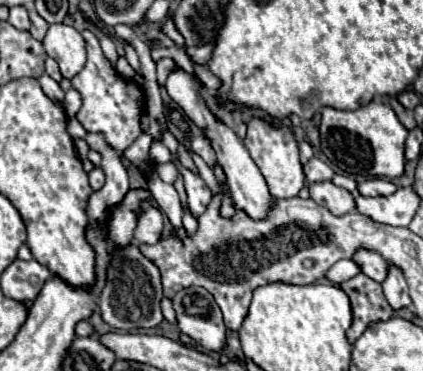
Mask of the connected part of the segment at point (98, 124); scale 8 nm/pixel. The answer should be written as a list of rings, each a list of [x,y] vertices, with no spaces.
[[[82,30],[82,38],[86,42],[88,60],[84,70],[72,78],[72,88],[82,96],[82,108],[76,118],[88,132],[102,134],[106,144],[116,152],[126,150],[142,134],[140,118],[144,114],[146,94],[134,80],[126,80],[116,72],[112,62],[104,56],[98,38],[90,30]]]

